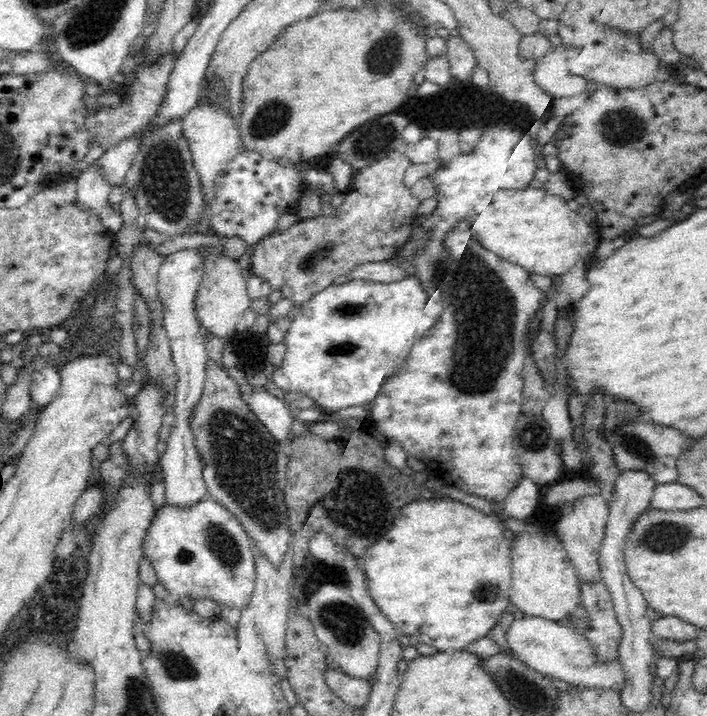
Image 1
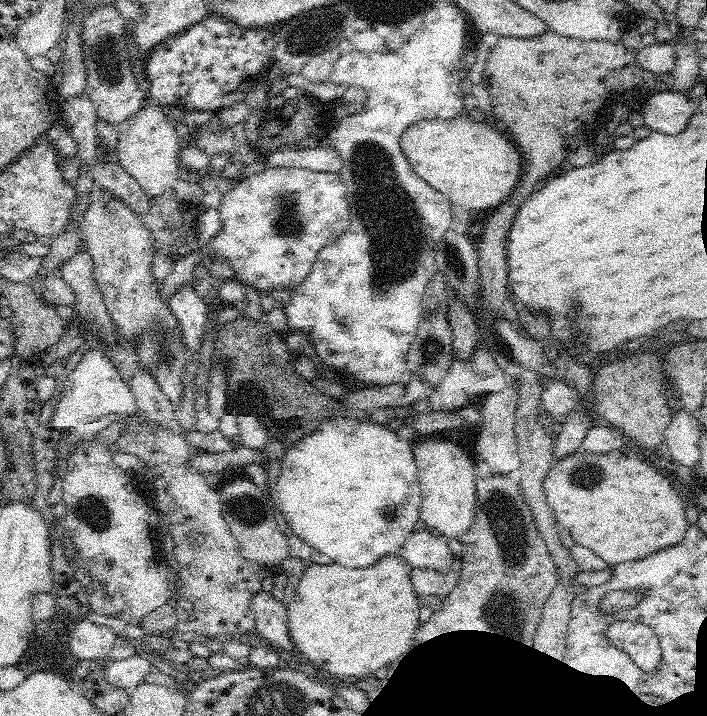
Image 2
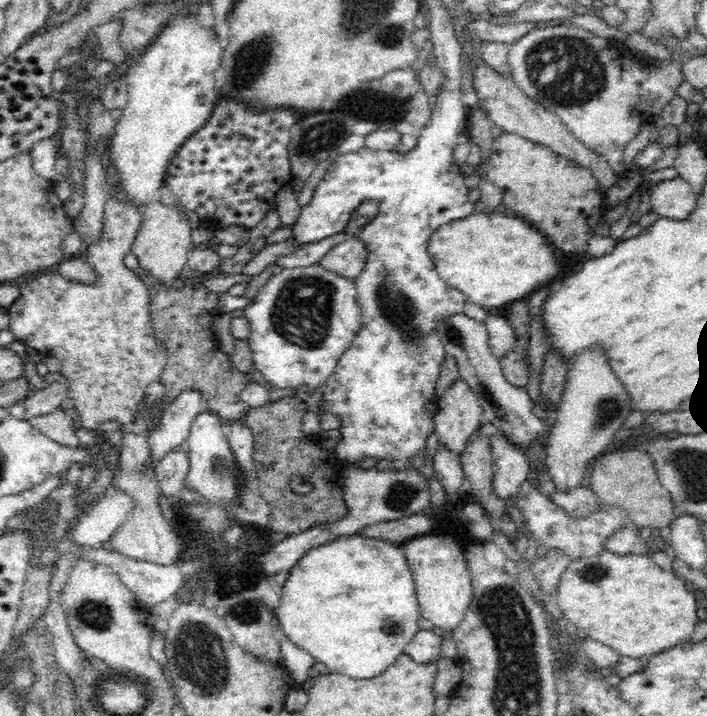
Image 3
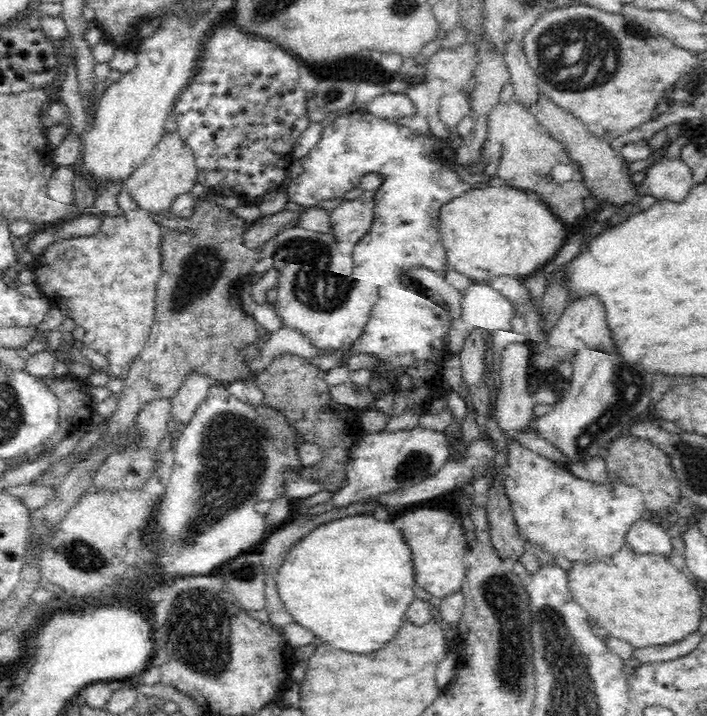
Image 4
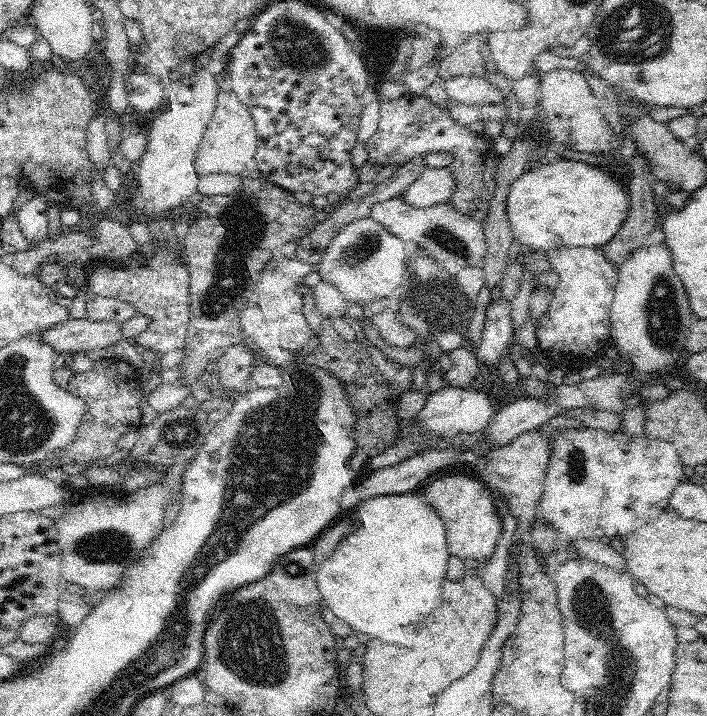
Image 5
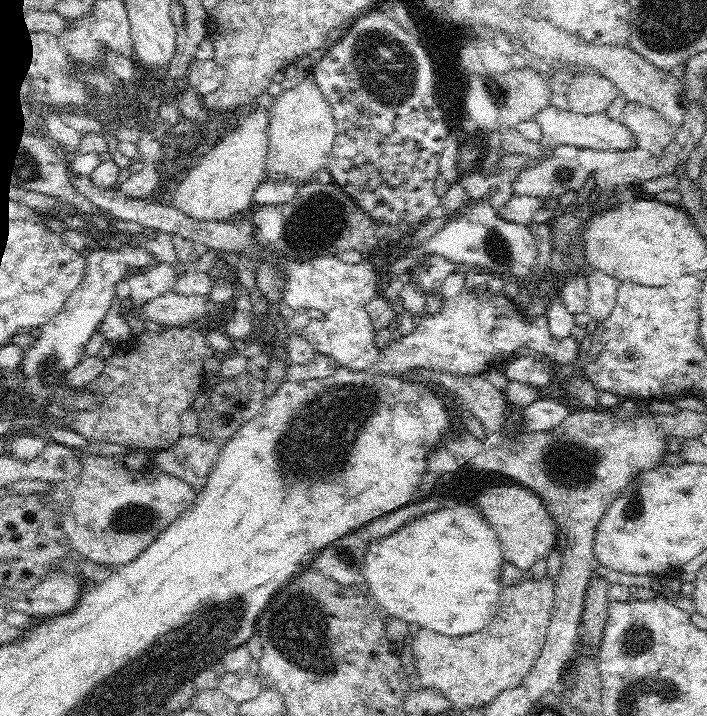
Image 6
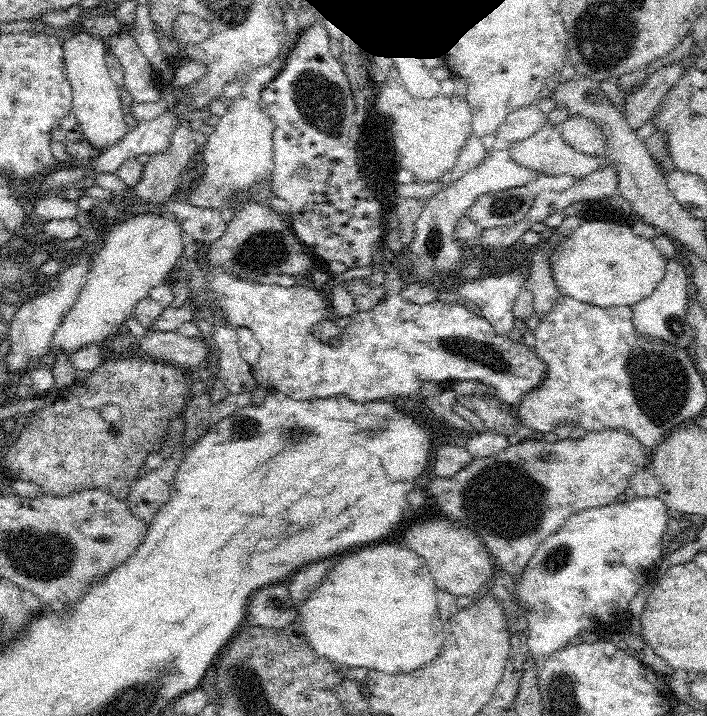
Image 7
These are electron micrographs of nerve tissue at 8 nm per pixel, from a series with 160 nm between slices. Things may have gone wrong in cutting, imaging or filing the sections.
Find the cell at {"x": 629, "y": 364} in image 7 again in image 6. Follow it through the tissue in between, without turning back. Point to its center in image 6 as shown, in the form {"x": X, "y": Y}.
{"x": 655, "y": 350}

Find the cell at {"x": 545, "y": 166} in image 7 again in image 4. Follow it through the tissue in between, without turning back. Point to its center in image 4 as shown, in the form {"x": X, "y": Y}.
{"x": 389, "y": 105}

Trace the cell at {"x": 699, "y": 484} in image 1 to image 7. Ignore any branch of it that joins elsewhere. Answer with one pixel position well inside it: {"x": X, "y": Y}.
{"x": 699, "y": 476}

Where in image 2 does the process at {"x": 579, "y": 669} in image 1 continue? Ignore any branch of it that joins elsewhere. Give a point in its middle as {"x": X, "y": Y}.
{"x": 421, "y": 550}

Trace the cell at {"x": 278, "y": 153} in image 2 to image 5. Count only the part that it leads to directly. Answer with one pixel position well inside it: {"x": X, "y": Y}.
{"x": 435, "y": 186}

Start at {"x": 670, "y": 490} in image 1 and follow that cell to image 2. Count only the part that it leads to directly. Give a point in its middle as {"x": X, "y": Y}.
{"x": 601, "y": 440}

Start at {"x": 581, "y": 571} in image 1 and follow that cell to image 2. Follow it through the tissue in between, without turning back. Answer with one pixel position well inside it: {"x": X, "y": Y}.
{"x": 496, "y": 445}

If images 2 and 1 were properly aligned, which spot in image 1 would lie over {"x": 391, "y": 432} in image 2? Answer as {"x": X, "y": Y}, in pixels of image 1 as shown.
{"x": 476, "y": 516}

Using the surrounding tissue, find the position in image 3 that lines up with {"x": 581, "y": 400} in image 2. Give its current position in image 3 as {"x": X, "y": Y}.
{"x": 578, "y": 497}

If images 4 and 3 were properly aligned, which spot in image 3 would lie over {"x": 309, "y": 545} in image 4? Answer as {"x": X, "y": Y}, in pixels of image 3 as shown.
{"x": 308, "y": 576}

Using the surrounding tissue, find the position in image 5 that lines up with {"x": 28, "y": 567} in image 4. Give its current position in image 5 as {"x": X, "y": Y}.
{"x": 73, "y": 570}

